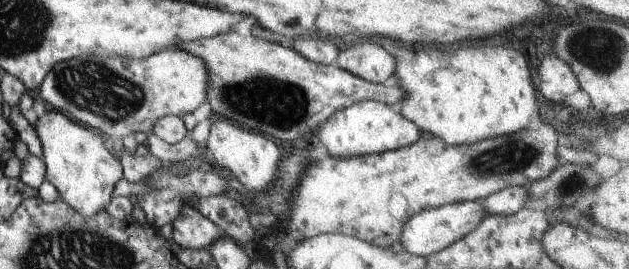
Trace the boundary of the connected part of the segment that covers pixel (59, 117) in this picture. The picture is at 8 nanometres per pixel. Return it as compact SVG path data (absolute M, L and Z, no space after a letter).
M52 109L47 112L39 111L32 129L38 138L40 152L42 151L41 160L45 163L45 179L58 190L61 200L83 216L95 215L97 211L104 209L111 198L112 188L122 178L122 168L120 162L102 145L104 137L100 132L72 121L62 112Z

